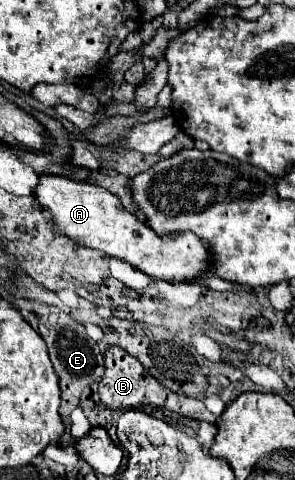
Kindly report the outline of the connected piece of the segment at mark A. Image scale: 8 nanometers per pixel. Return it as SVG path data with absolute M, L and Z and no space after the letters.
M39 175L33 197L41 209L51 211L55 227L71 241L97 249L107 257L123 259L153 279L191 281L207 271L209 251L205 251L205 243L195 233L179 233L165 239L159 237L147 223L139 221L133 213L123 211L119 197L105 187L63 175Z

